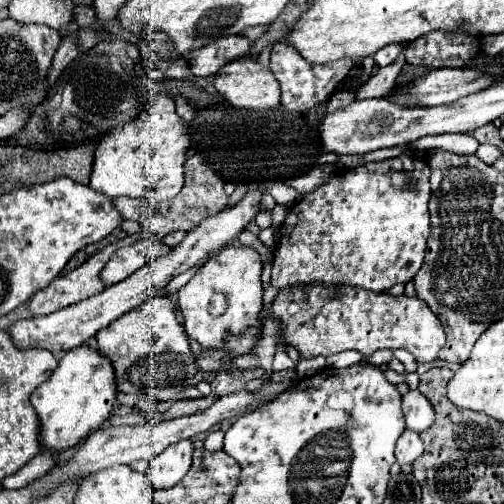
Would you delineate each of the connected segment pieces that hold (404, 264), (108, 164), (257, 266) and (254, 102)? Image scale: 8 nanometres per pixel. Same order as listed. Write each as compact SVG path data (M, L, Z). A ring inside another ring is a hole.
M402 154L346 170L304 194L302 200L288 210L280 226L280 238L272 262L272 284L278 290L292 284L322 282L326 288L360 286L372 292L388 292L394 284L410 282L422 266L426 240L430 236L430 175L426 162L410 154Z
M156 96L146 112L136 120L122 124L106 134L94 154L94 168L90 174L90 186L104 196L116 200L120 196L130 198L156 198L156 202L172 200L184 184L184 154L190 146L184 120L174 110L174 100L168 96Z
M226 246L218 256L210 258L196 276L178 290L178 306L184 316L184 330L194 338L204 350L222 350L222 368L220 372L228 374L232 368L232 352L226 350L224 334L242 334L250 326L260 326L262 316L262 264L260 256L252 248L234 248Z
M246 56L246 60L234 60L234 64L226 64L222 72L216 74L214 88L236 108L236 110L250 110L250 112L266 112L280 108L280 88L278 80L274 80L272 72L258 64L258 60Z

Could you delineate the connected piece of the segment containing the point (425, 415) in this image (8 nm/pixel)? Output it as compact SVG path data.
M410 390L402 396L402 412L406 418L408 430L424 432L426 428L430 428L434 424L434 406L418 390Z

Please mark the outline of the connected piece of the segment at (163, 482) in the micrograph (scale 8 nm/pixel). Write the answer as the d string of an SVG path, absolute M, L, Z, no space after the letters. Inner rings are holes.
M180 440L154 456L146 470L146 476L150 478L154 488L170 488L178 484L190 470L192 452L192 440Z

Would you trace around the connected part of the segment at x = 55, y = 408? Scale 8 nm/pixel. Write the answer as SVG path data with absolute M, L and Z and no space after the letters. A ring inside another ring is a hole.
M80 346L66 352L58 362L56 372L32 392L32 406L42 422L42 446L64 452L90 436L90 432L102 428L112 414L116 392L114 366L108 356L94 346Z

